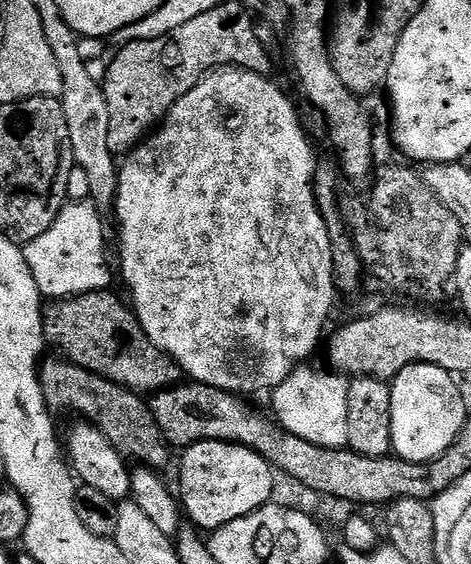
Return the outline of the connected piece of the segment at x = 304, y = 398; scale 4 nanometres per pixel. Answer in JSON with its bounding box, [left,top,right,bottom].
[273,366,350,448]

